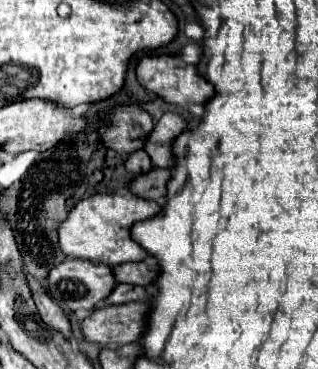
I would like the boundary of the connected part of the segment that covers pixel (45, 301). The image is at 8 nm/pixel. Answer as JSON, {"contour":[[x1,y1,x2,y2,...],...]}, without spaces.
{"contour":[[41,290,41,296,35,300,35,304,37,304,37,310,39,310,41,320,43,320,49,328,61,332,65,338,71,338,71,336,73,336,69,318,67,318,65,312,45,294,45,290]]}

